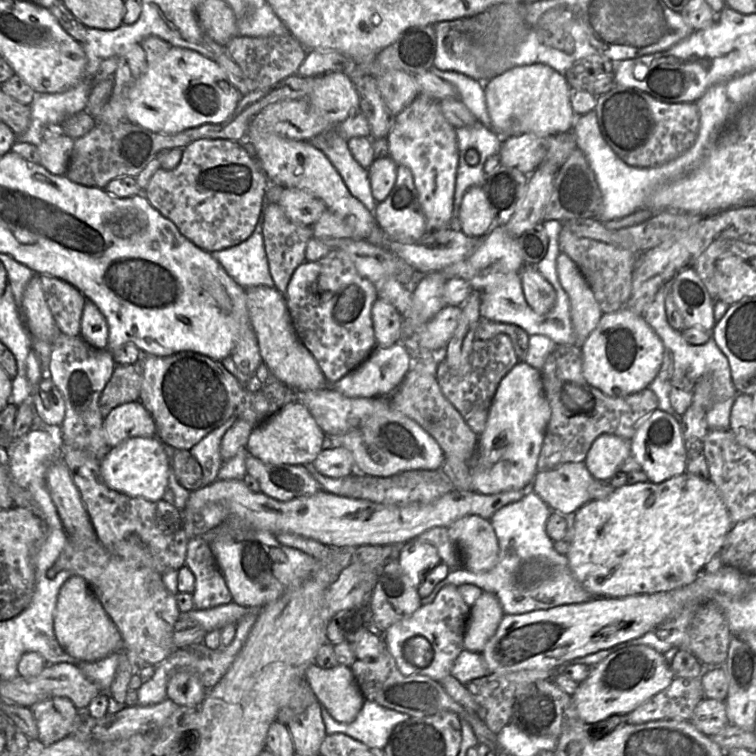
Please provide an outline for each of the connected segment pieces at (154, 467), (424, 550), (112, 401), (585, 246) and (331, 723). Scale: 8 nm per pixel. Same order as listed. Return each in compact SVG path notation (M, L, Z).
M132 437L108 448L100 460L104 482L112 489L150 501L162 499L168 487L169 461L165 444L157 437Z
M413 538L400 546L398 562L411 583L418 588L441 558L432 544Z
M137 362L131 365L116 365L98 402L104 418L116 406L139 400L141 385L142 377Z
M566 226L558 237L560 253L569 256L586 279L603 314L627 307L632 293L632 274L636 265L636 254L632 251L574 234Z
M365 699L356 719L343 723L334 719L322 706L322 718L328 734L343 733L360 742L384 749L393 729L410 716Z

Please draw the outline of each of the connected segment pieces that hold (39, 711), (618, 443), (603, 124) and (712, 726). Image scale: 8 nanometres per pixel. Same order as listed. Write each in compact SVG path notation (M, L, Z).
M66 697L44 699L31 709L38 728L38 739L44 746L65 739L78 727L80 710Z
M604 434L593 442L585 464L594 479L609 481L630 456L630 439Z
M616 86L597 97L595 112L604 139L626 164L654 167L689 149L699 131L696 102L666 103L636 88Z
M704 697L695 707L690 722L709 737L719 733L730 724L725 701Z

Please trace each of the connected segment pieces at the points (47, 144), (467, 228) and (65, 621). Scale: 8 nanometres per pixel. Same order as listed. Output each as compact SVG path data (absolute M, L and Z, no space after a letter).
M64 134L50 140L42 140L37 146L39 164L54 175L65 175L73 144L74 139Z
M482 186L469 188L462 199L457 222L468 237L484 237L493 227L493 214Z
M70 576L62 585L54 615L55 635L63 649L72 657L94 662L122 649L122 635L102 607L86 580Z

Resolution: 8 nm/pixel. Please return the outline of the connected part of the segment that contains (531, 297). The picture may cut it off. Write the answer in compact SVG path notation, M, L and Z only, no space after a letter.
M525 264L520 271L525 300L539 315L549 313L556 302L556 292L552 285L537 270L536 266Z

